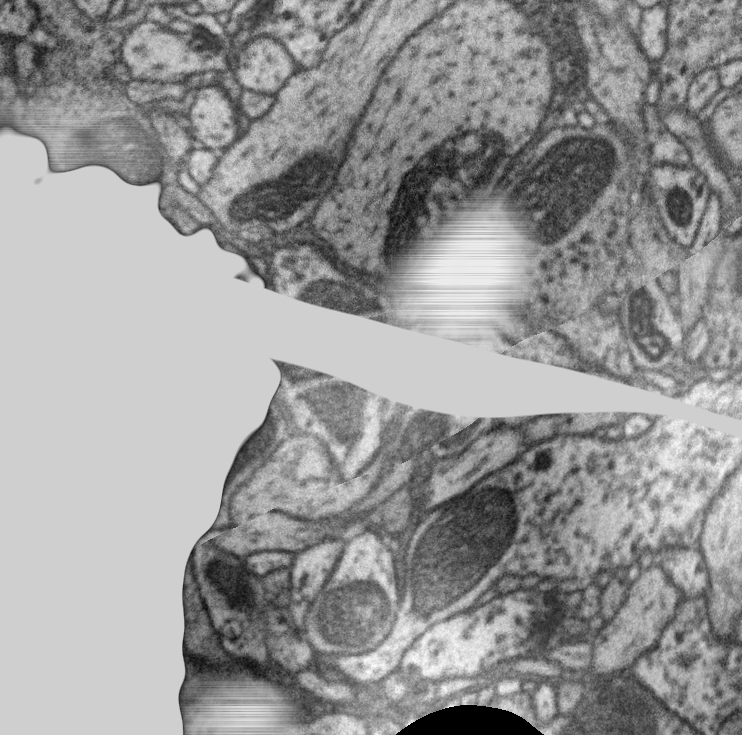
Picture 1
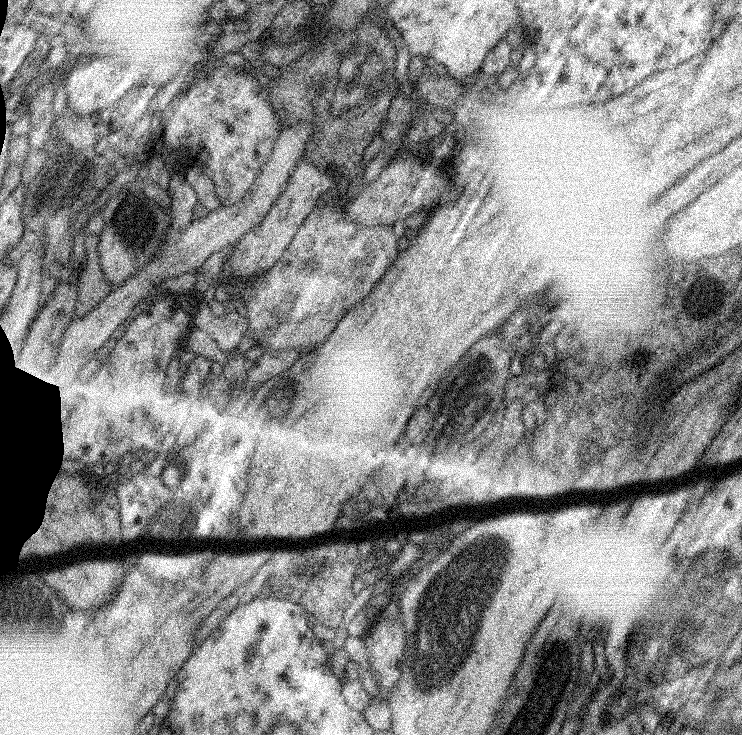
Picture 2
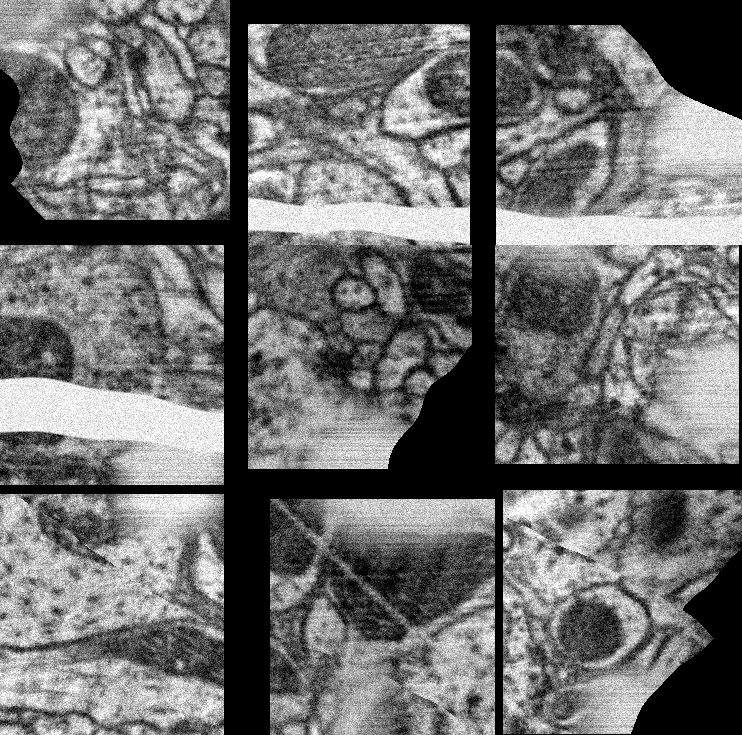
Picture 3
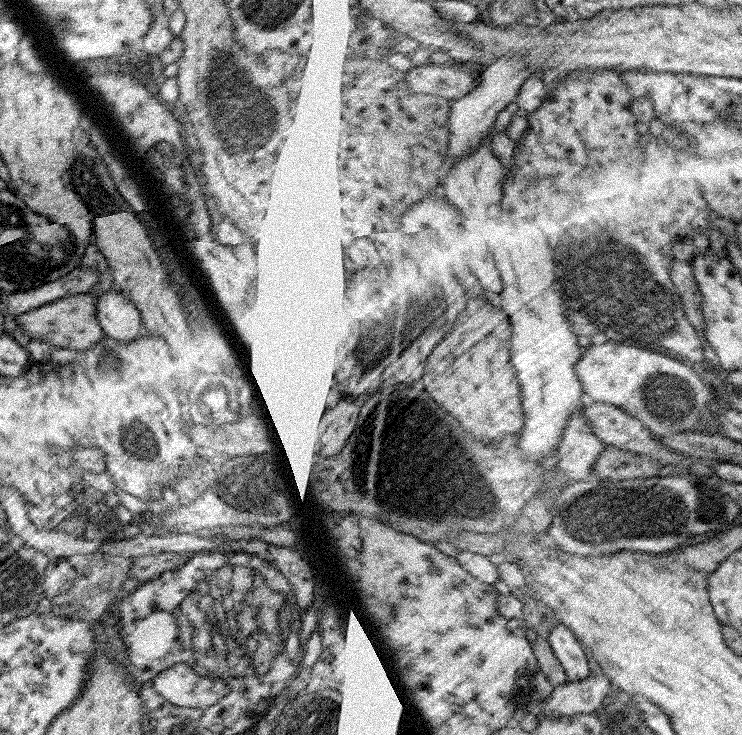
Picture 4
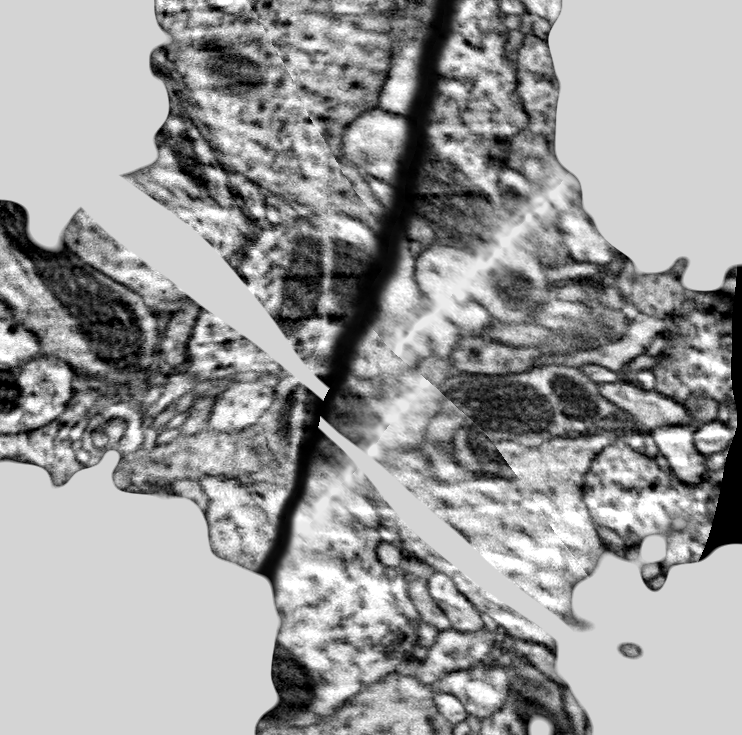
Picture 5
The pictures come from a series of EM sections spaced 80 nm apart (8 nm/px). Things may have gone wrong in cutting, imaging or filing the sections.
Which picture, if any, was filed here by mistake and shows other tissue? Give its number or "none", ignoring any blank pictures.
2

